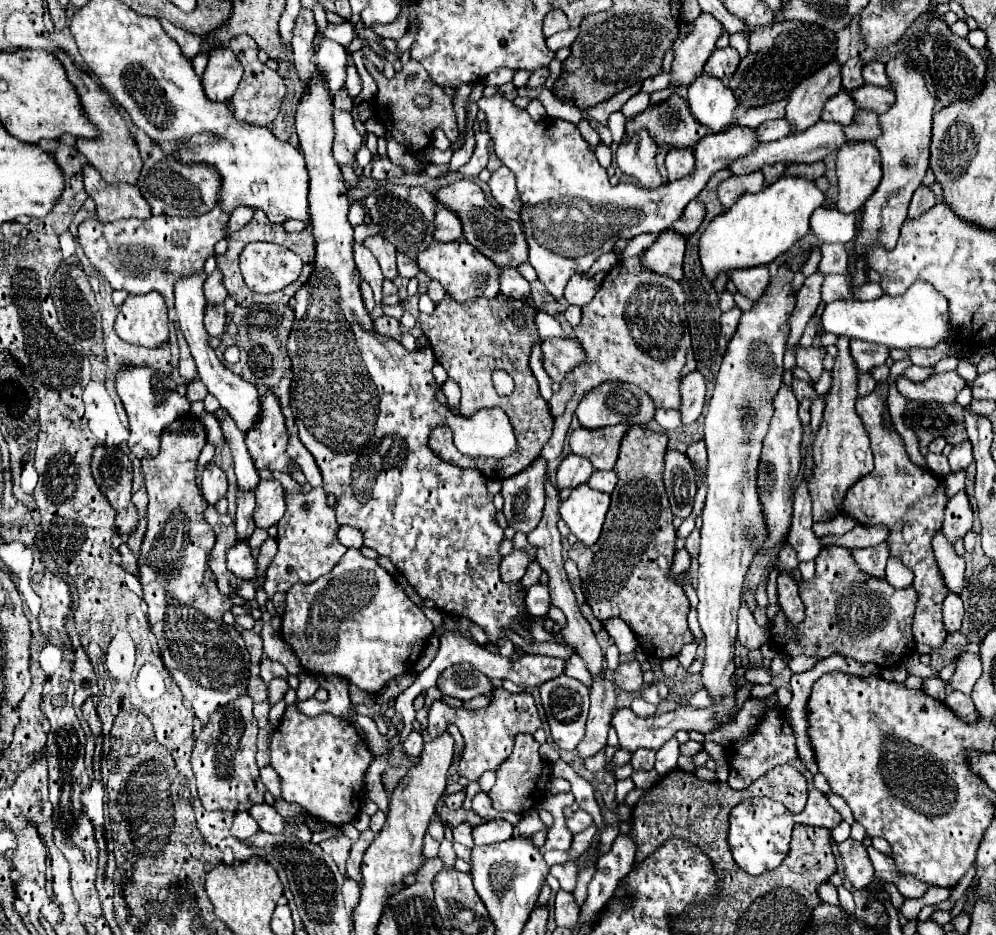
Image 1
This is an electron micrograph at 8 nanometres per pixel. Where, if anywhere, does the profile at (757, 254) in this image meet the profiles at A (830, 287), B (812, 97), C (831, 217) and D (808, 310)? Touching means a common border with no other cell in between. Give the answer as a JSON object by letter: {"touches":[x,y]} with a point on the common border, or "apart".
{"A":"apart","B":"apart","C":{"touches":[811,216]},"D":"apart"}

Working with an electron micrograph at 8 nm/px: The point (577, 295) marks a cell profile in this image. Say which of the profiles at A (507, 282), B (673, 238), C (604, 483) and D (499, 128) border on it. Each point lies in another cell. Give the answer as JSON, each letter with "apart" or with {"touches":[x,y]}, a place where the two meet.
{"A":"apart","B":"apart","C":"apart","D":{"touches":[568,281]}}

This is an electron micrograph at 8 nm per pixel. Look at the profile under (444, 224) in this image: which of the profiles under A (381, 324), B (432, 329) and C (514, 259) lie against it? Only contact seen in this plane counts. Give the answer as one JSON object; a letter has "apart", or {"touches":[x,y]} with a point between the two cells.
{"A":"apart","B":"apart","C":{"touches":[457,215]}}

